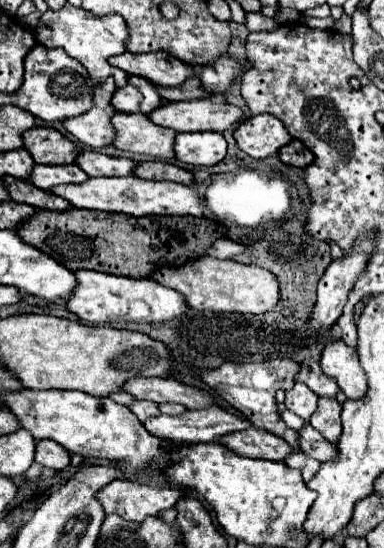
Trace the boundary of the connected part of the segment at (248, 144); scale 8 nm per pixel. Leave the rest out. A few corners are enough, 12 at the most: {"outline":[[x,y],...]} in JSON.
{"outline":[[252,115],[234,129],[236,145],[254,159],[292,141],[274,115]]}

